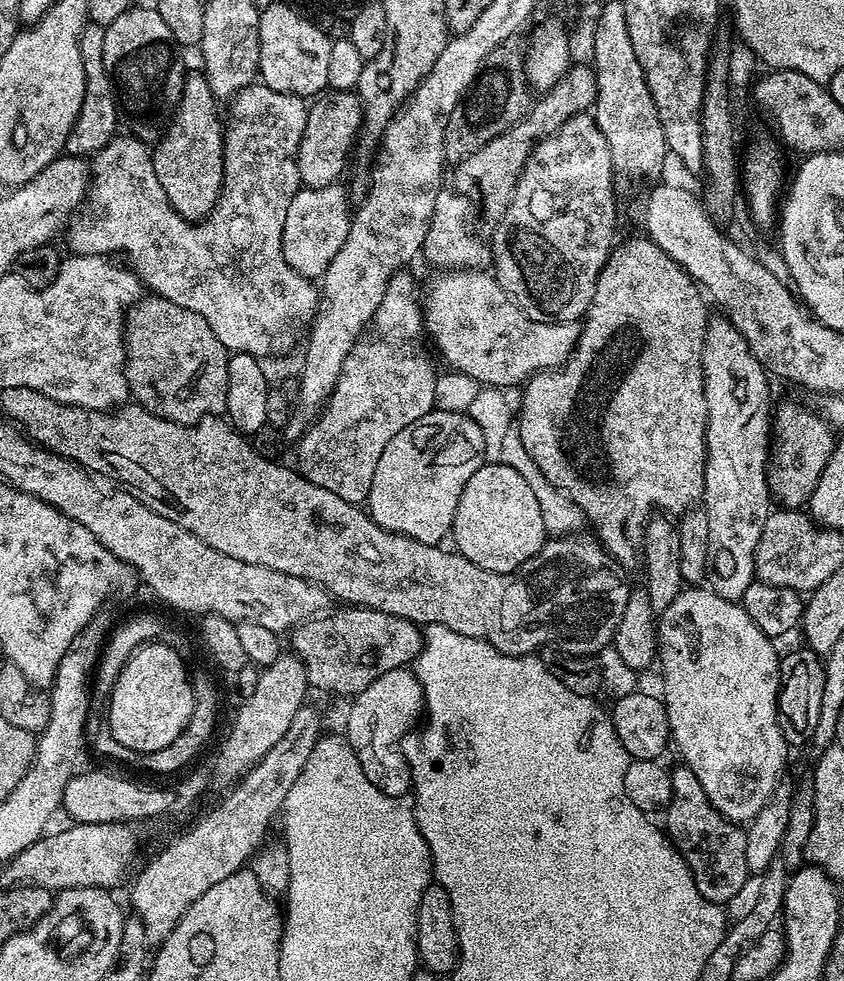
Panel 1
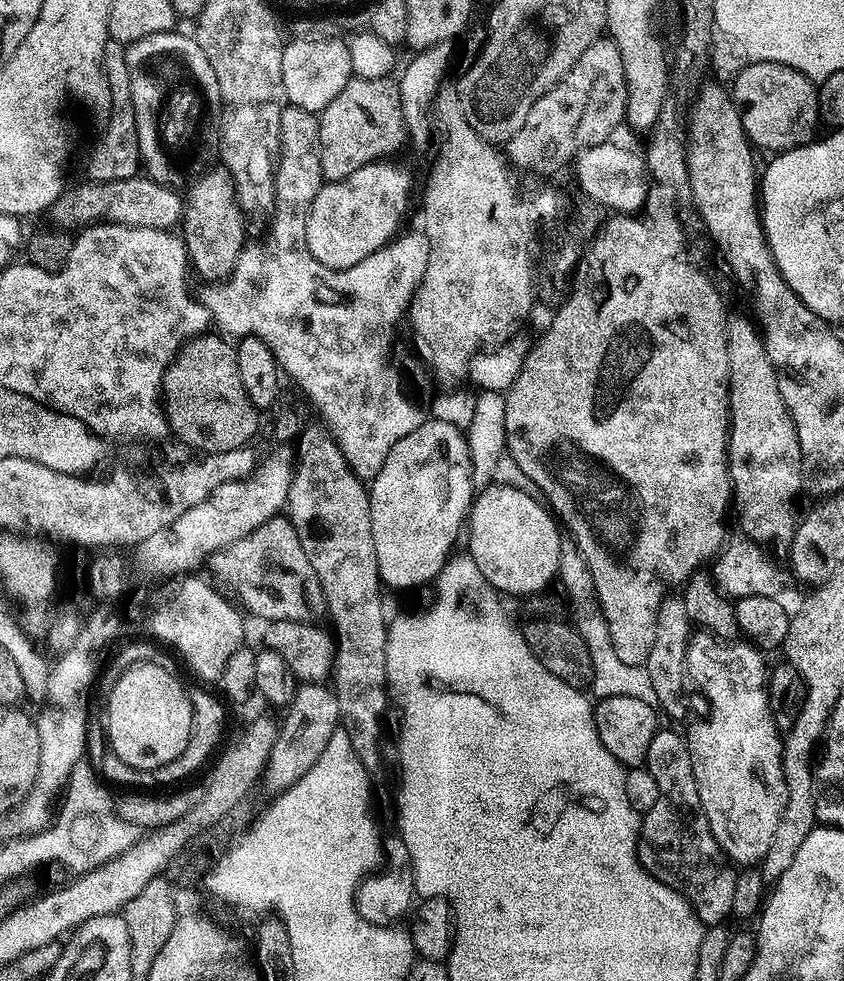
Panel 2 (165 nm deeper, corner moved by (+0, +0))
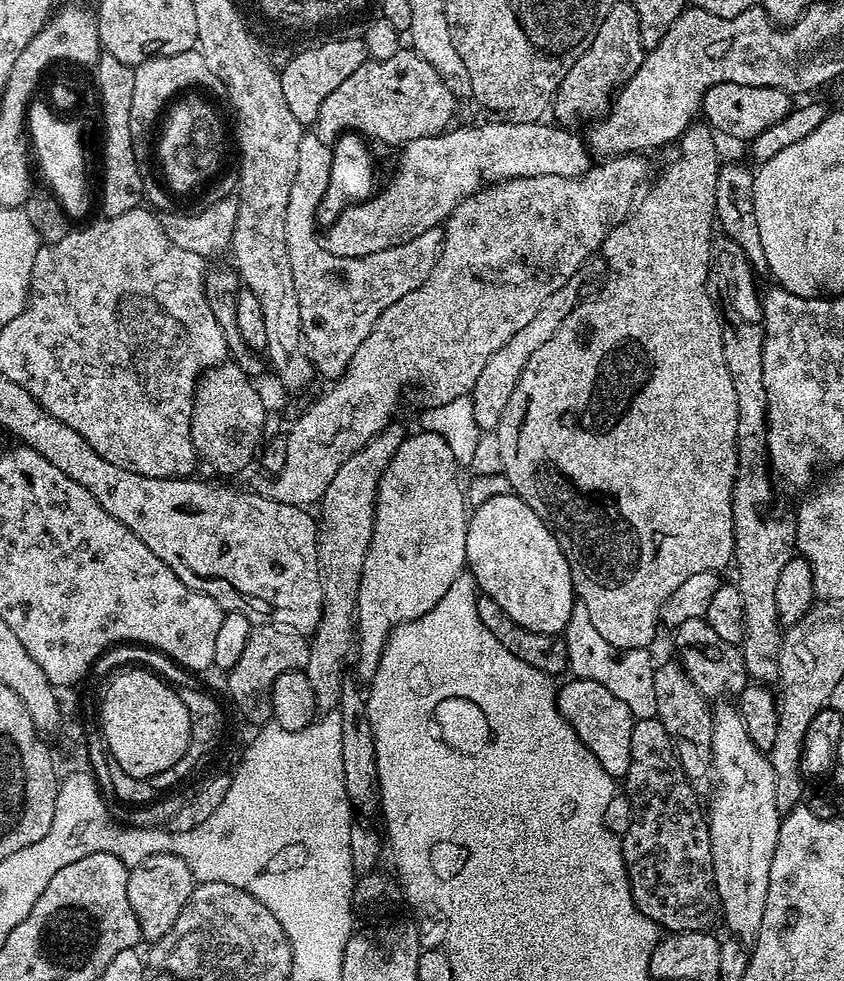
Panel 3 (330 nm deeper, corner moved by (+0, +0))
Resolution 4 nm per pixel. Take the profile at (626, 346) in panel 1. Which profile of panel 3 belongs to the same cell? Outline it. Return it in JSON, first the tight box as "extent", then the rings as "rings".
{"extent":[494,122,738,650],"rings":[[[693,122],[689,124],[687,130],[680,135],[678,141],[680,153],[665,166],[664,173],[656,180],[656,185],[652,189],[649,187],[639,197],[638,203],[632,209],[632,213],[622,223],[612,228],[610,234],[604,239],[602,256],[608,259],[608,277],[604,280],[604,289],[597,294],[596,300],[581,299],[577,303],[576,308],[570,310],[570,314],[566,314],[562,326],[558,326],[558,330],[554,330],[554,338],[550,338],[550,342],[545,342],[539,350],[534,350],[534,354],[530,357],[530,362],[526,362],[526,370],[522,370],[522,378],[518,378],[518,386],[514,386],[514,394],[510,394],[510,402],[506,402],[506,410],[502,410],[502,418],[494,430],[498,436],[499,449],[502,456],[501,466],[505,478],[508,480],[509,489],[515,495],[519,496],[522,502],[526,502],[526,506],[530,506],[530,510],[534,510],[534,514],[538,514],[538,518],[542,518],[542,522],[546,522],[546,526],[554,534],[558,546],[562,546],[562,554],[566,554],[566,562],[570,566],[570,574],[572,575],[572,591],[575,592],[578,603],[586,606],[586,611],[590,614],[590,622],[594,622],[598,634],[602,634],[602,638],[606,638],[606,642],[610,642],[610,646],[621,650],[648,648],[651,645],[651,640],[656,636],[656,627],[661,627],[662,613],[666,602],[670,598],[670,594],[674,594],[674,590],[678,590],[678,586],[682,586],[682,582],[686,582],[686,578],[691,578],[693,574],[702,574],[703,572],[719,573],[721,571],[720,568],[726,567],[727,564],[729,567],[733,563],[736,550],[734,522],[732,521],[732,487],[736,484],[738,475],[738,453],[736,451],[738,394],[734,394],[734,382],[730,378],[730,370],[726,366],[726,358],[722,350],[722,330],[724,329],[724,325],[720,323],[720,315],[717,314],[714,302],[708,293],[708,273],[712,268],[712,258],[714,255],[712,228],[714,232],[714,221],[716,220],[716,179],[722,167],[722,160],[716,157],[716,144],[712,141],[712,136],[714,137],[713,129],[704,122]]]}

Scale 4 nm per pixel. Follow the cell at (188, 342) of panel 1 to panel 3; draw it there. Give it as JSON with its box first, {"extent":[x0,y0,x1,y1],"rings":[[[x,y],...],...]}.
{"extent":[192,362,266,476],"rings":[[[225,362],[207,369],[196,385],[196,397],[192,399],[192,441],[197,457],[224,476],[242,471],[251,460],[253,463],[265,435],[266,401],[261,389],[252,384],[253,379],[235,362]]]}

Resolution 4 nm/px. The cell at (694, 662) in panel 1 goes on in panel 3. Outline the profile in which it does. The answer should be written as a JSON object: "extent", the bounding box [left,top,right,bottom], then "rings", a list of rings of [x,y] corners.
{"extent":[706,702,782,946],"rings":[[[720,702],[711,709],[712,714],[712,772],[716,776],[716,789],[712,792],[712,801],[706,804],[706,819],[708,821],[708,833],[710,834],[710,842],[712,843],[712,861],[714,862],[714,882],[718,890],[718,898],[720,899],[720,916],[722,924],[729,928],[731,935],[739,940],[745,946],[755,944],[758,938],[758,930],[762,930],[762,913],[766,911],[766,894],[770,886],[770,862],[774,862],[774,850],[778,846],[778,834],[780,833],[780,821],[782,813],[776,809],[776,799],[774,798],[774,770],[770,766],[767,755],[761,752],[760,748],[754,744],[747,733],[746,726],[740,717],[740,712],[735,703],[724,704],[728,702]]]}

